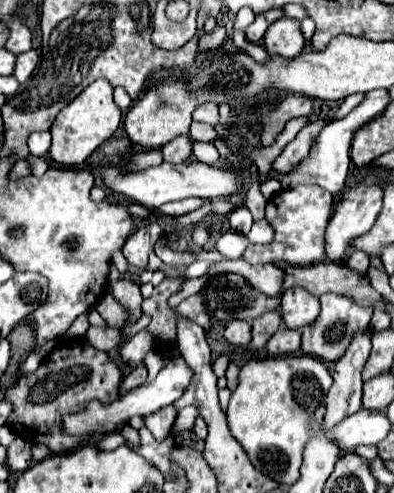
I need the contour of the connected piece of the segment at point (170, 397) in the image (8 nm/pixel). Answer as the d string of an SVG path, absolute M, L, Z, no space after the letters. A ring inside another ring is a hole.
M182 357L172 359L172 361L168 361L168 363L160 369L158 377L156 377L152 383L142 385L142 387L136 387L136 389L124 393L118 401L114 401L114 403L110 403L110 405L102 405L102 403L98 403L98 401L92 401L92 403L86 407L86 411L80 411L80 413L76 413L76 415L66 415L66 417L64 417L64 431L70 433L70 435L88 435L88 433L102 433L102 435L104 435L104 433L116 431L116 429L122 427L122 423L126 423L126 421L128 421L130 417L134 417L134 415L146 417L146 415L150 415L150 413L160 411L162 407L172 405L176 399L180 399L180 397L184 395L186 385L190 385L190 381L192 381L192 375L194 375L192 369L186 365L186 361L182 361Z

